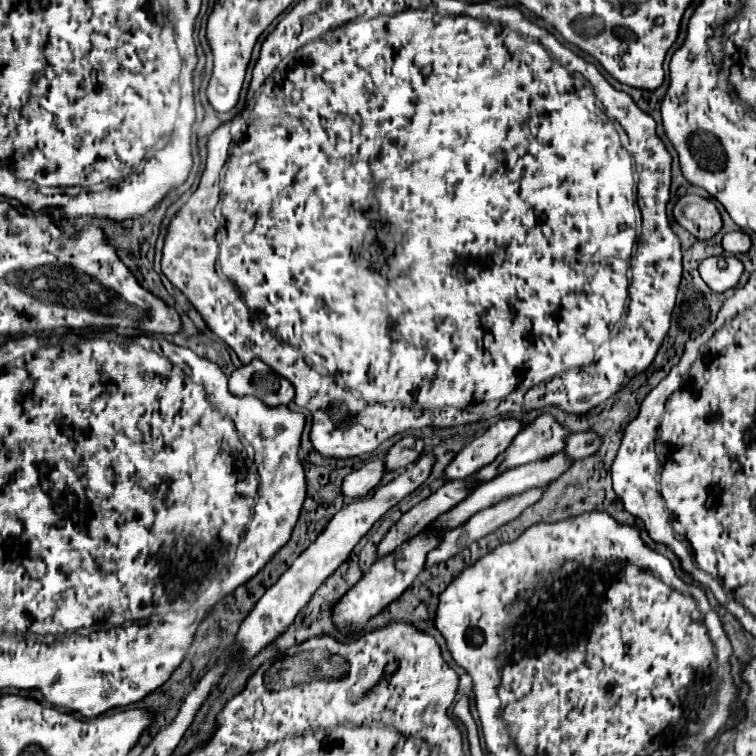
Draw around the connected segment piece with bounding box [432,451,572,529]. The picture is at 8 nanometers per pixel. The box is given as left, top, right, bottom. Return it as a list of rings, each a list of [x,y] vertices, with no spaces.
[[[560,451],[560,453],[554,453],[552,457],[534,461],[532,465],[524,465],[524,467],[520,467],[520,469],[508,469],[508,471],[500,473],[498,477],[494,477],[494,479],[482,483],[480,487],[476,487],[476,489],[468,495],[468,501],[462,501],[460,505],[456,505],[456,509],[450,509],[448,513],[440,515],[440,517],[432,523],[432,527],[438,527],[438,529],[440,529],[440,527],[442,527],[442,529],[454,529],[454,527],[462,525],[466,519],[470,519],[474,513],[482,511],[482,509],[486,509],[486,507],[492,507],[492,505],[496,505],[498,501],[502,501],[502,499],[506,499],[506,497],[512,497],[512,495],[524,493],[524,491],[528,491],[528,489],[534,489],[534,487],[548,485],[548,483],[556,481],[562,473],[566,473],[566,471],[570,469],[570,465],[572,465],[572,459],[570,459],[564,451]]]

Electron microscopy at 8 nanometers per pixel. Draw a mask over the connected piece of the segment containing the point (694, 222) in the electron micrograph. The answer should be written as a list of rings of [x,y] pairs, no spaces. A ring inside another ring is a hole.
[[[686,195],[674,207],[674,219],[696,239],[708,241],[722,229],[722,217],[710,199]]]

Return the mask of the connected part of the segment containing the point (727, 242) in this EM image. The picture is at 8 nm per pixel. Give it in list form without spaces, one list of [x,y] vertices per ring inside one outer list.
[[[728,233],[728,235],[724,235],[724,239],[722,239],[722,247],[724,247],[724,251],[728,251],[728,253],[732,253],[732,255],[742,255],[742,253],[748,253],[750,251],[750,247],[752,247],[752,241],[750,241],[750,237],[746,235],[746,233]]]

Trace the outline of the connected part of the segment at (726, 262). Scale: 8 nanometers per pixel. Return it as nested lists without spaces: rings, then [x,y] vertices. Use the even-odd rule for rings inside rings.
[[[724,255],[710,257],[700,263],[700,277],[716,293],[734,289],[740,281],[742,273],[744,273],[744,265],[736,257],[724,257]]]

